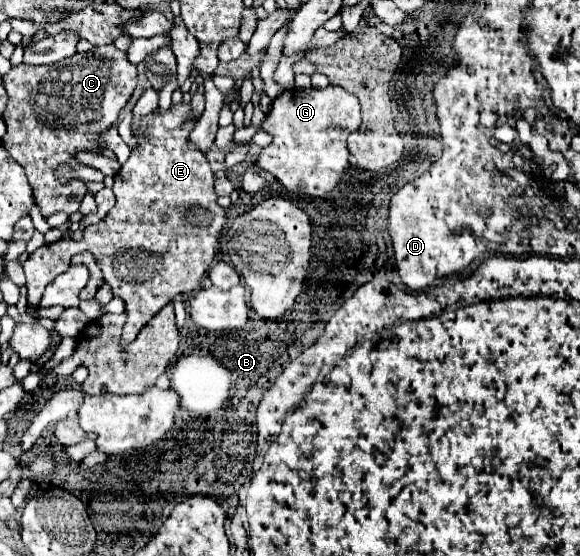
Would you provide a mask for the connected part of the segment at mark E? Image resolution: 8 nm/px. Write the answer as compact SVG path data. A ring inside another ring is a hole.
M179 103L171 105L167 111L155 109L153 113L145 115L139 127L133 131L137 139L137 147L131 151L131 157L121 165L115 175L113 193L117 197L115 207L101 219L97 225L85 227L83 239L61 239L55 243L45 243L29 259L23 263L23 271L27 277L27 301L37 307L37 301L43 295L43 289L59 275L69 269L69 261L75 253L91 251L95 263L103 271L103 281L111 287L113 297L123 299L127 323L121 335L121 349L143 329L145 321L149 321L157 311L161 311L175 295L191 295L201 289L201 281L205 279L213 257L215 247L219 243L219 235L225 227L225 211L217 205L217 193L213 189L213 171L207 163L205 153L197 145L189 141L189 133L193 131L197 117L191 117L191 105Z

